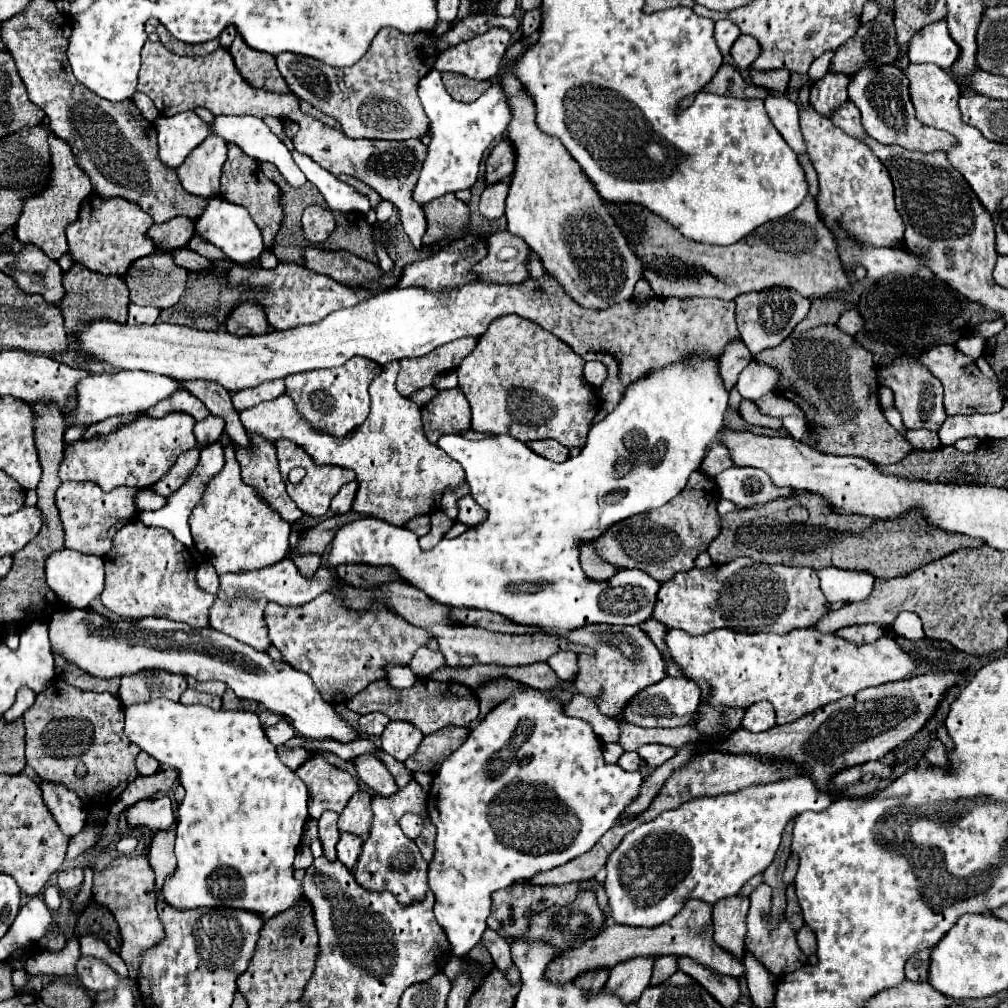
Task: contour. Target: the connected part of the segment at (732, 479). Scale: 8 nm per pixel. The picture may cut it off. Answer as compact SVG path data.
M727 468L719 476L715 476L721 498L727 498L741 508L751 508L757 504L765 504L779 497L792 497L792 488L775 488L769 476L757 468Z

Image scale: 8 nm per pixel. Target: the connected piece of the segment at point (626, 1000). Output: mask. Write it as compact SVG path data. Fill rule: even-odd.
M635 958L629 962L621 962L609 970L609 980L603 990L607 994L619 996L623 1004L633 1004L649 986L651 968L653 968L651 958Z

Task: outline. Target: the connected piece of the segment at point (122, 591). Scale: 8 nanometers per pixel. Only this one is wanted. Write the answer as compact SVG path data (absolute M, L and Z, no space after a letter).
M131 520L115 534L113 542L111 552L103 558L107 580L101 602L105 608L127 620L157 616L185 622L193 628L209 626L207 616L215 596L203 592L195 584L197 560L181 542L173 538L169 530L151 528L141 520Z

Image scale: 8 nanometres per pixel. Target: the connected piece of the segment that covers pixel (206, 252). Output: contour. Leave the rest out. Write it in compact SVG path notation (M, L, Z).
M193 236L191 238L191 242L189 242L189 248L191 250L195 250L197 254L201 254L201 256L205 256L205 258L209 258L209 260L223 260L223 258L227 258L217 246L213 246L213 244L209 244L209 242L205 242L201 236Z

